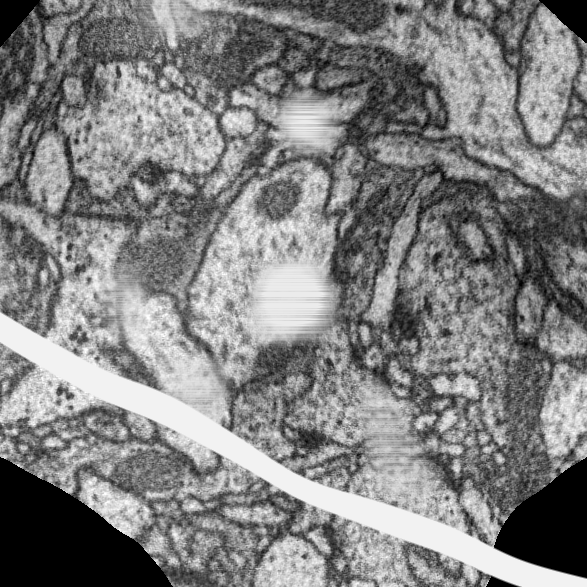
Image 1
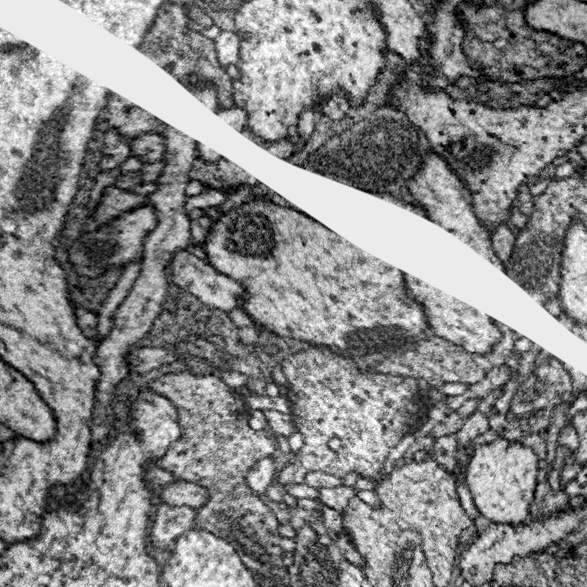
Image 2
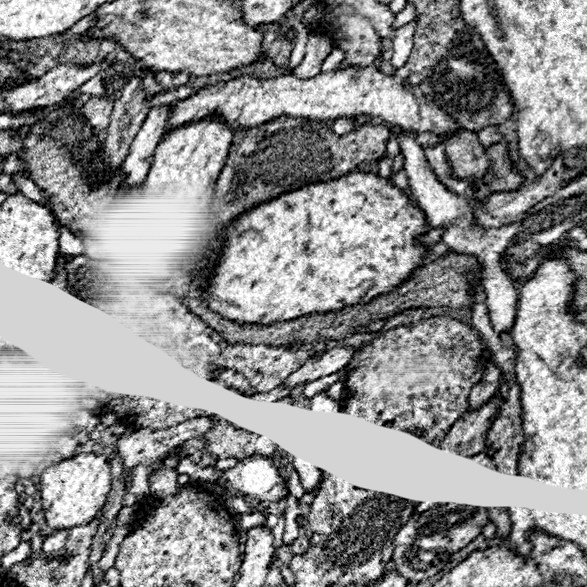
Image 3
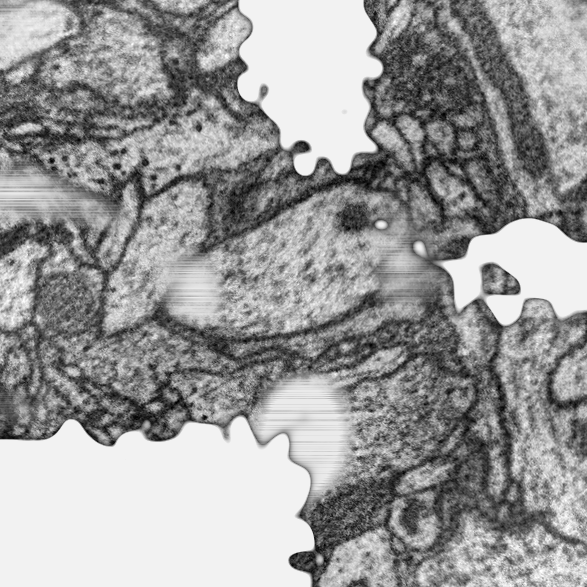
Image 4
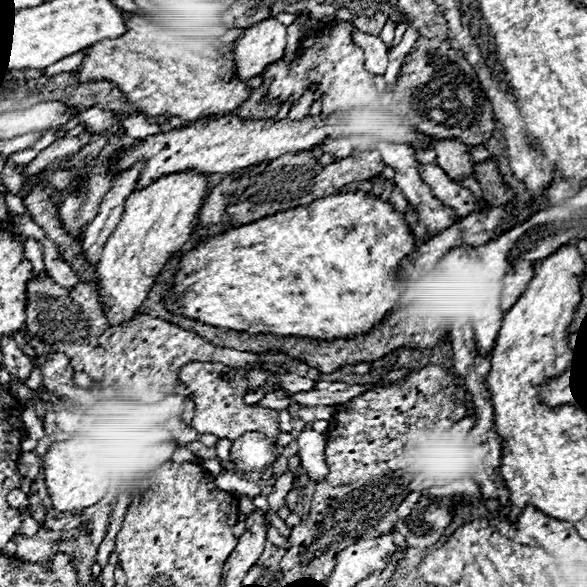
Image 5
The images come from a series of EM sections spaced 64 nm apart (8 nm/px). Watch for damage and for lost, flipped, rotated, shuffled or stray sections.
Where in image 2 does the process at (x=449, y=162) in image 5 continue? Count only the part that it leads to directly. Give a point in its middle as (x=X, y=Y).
(x=149, y=147)

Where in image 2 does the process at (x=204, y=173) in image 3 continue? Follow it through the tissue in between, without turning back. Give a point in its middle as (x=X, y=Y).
(x=458, y=316)

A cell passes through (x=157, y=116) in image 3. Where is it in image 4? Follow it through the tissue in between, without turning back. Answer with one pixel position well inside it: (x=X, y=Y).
(x=111, y=245)

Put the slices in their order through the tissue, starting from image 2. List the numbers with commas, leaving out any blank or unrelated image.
2, 1, 4, 5, 3

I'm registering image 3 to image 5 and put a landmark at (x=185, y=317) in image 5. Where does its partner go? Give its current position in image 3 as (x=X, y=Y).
(x=205, y=305)

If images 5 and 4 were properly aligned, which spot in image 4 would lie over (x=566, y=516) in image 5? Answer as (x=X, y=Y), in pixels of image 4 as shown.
(x=577, y=540)

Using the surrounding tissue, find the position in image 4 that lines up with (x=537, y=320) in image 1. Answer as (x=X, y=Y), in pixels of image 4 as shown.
(x=397, y=490)

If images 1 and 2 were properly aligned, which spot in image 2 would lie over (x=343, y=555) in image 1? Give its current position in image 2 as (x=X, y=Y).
(x=453, y=505)

